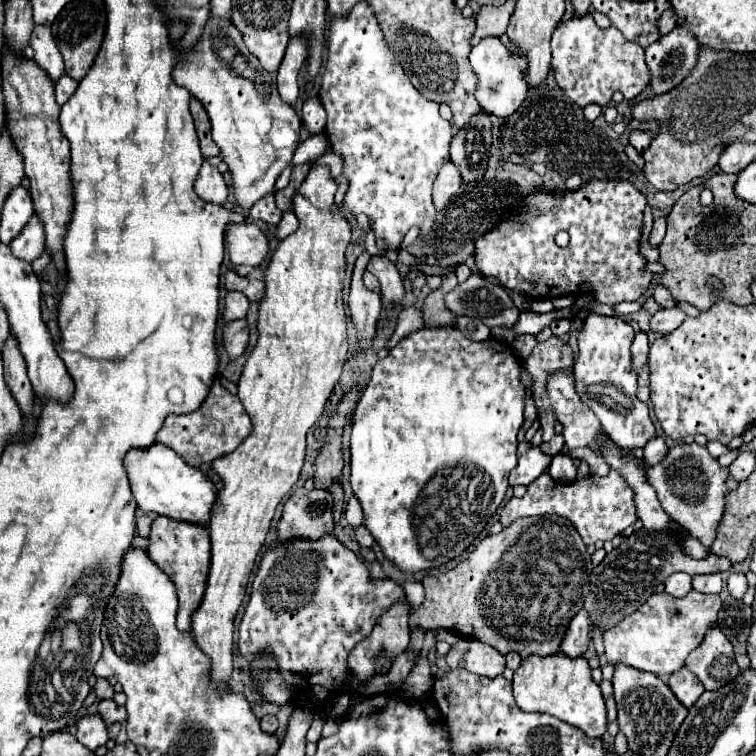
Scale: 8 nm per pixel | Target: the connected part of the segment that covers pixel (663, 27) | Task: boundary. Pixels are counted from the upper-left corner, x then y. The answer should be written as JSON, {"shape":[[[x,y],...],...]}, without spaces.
{"shape":[[[664,11],[662,17],[660,17],[660,21],[658,21],[660,35],[670,33],[674,27],[676,27],[676,15],[674,15],[674,11]]]}

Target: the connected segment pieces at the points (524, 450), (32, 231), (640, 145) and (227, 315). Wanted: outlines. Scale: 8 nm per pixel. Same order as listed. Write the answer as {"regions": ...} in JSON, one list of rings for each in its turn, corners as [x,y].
{"regions":[[[[522,441],[518,443],[518,465],[510,473],[510,485],[528,485],[542,475],[550,465],[550,455],[542,453],[540,447]]],[[[36,215],[30,219],[28,227],[22,229],[22,235],[12,239],[10,249],[16,259],[26,263],[34,263],[44,253],[44,227]]],[[[632,131],[630,133],[630,145],[634,145],[640,153],[648,147],[648,143],[650,143],[650,135],[646,135],[644,131]]],[[[228,291],[224,297],[224,313],[222,313],[222,321],[224,325],[236,319],[244,319],[248,313],[250,301],[242,291]]]]}

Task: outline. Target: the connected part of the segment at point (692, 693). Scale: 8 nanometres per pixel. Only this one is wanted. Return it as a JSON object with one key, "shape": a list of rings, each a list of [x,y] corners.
{"shape":[[[682,667],[678,673],[670,675],[668,685],[670,685],[670,689],[674,691],[674,695],[678,697],[678,701],[684,707],[694,705],[696,699],[704,693],[704,687],[702,687],[700,679],[694,673],[690,673],[686,667]]]}

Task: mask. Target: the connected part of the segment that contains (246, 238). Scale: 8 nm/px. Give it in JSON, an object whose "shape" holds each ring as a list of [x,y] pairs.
{"shape":[[[234,223],[226,229],[226,249],[234,265],[262,265],[268,259],[268,237],[254,223]]]}

